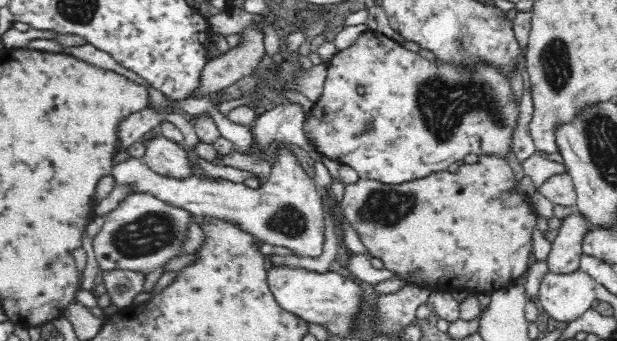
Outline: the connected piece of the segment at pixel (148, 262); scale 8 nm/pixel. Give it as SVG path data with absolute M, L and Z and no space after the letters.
M136 192L123 198L109 217L106 217L100 234L93 243L95 258L101 272L129 270L142 276L142 293L154 290L164 274L168 274L168 264L186 254L186 244L190 240L190 228L194 226L194 214L182 207L174 206L151 192Z

